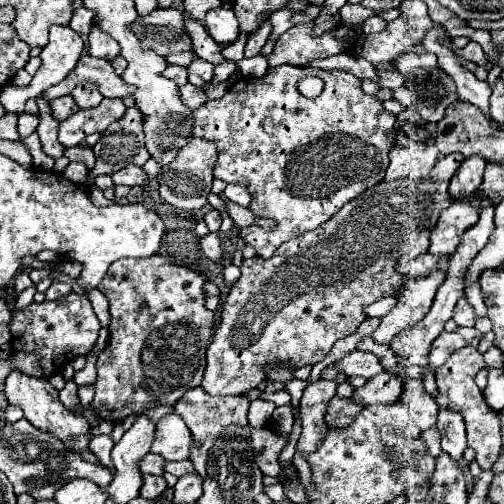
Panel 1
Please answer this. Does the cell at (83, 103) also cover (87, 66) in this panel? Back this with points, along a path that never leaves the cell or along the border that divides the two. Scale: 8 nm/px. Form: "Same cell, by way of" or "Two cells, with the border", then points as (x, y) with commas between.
Two cells, with the border (70, 95), (70, 93), (72, 93), (72, 91), (80, 83), (88, 82), (95, 83), (98, 86), (100, 93), (105, 98)

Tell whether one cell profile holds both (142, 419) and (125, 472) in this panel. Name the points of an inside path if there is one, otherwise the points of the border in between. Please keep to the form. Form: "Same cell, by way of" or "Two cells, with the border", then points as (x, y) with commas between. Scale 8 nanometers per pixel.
Same cell, by way of (139, 446)

